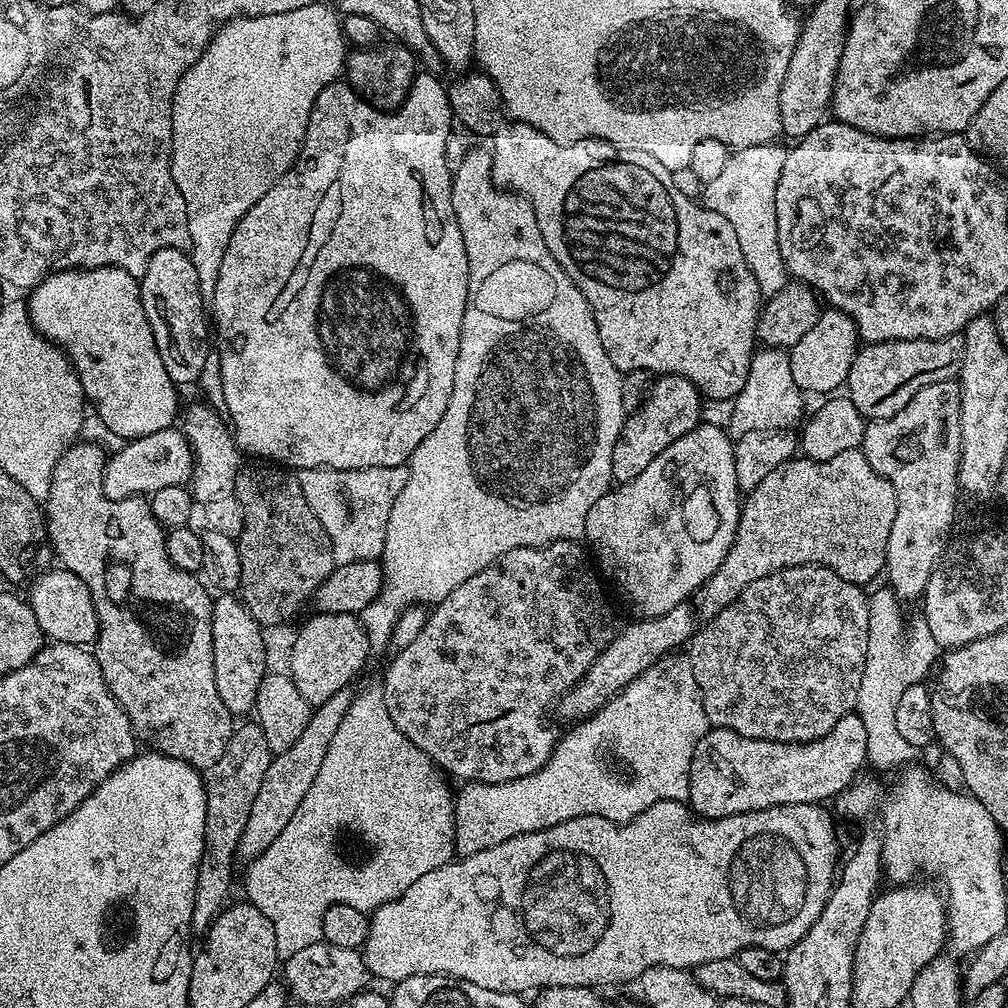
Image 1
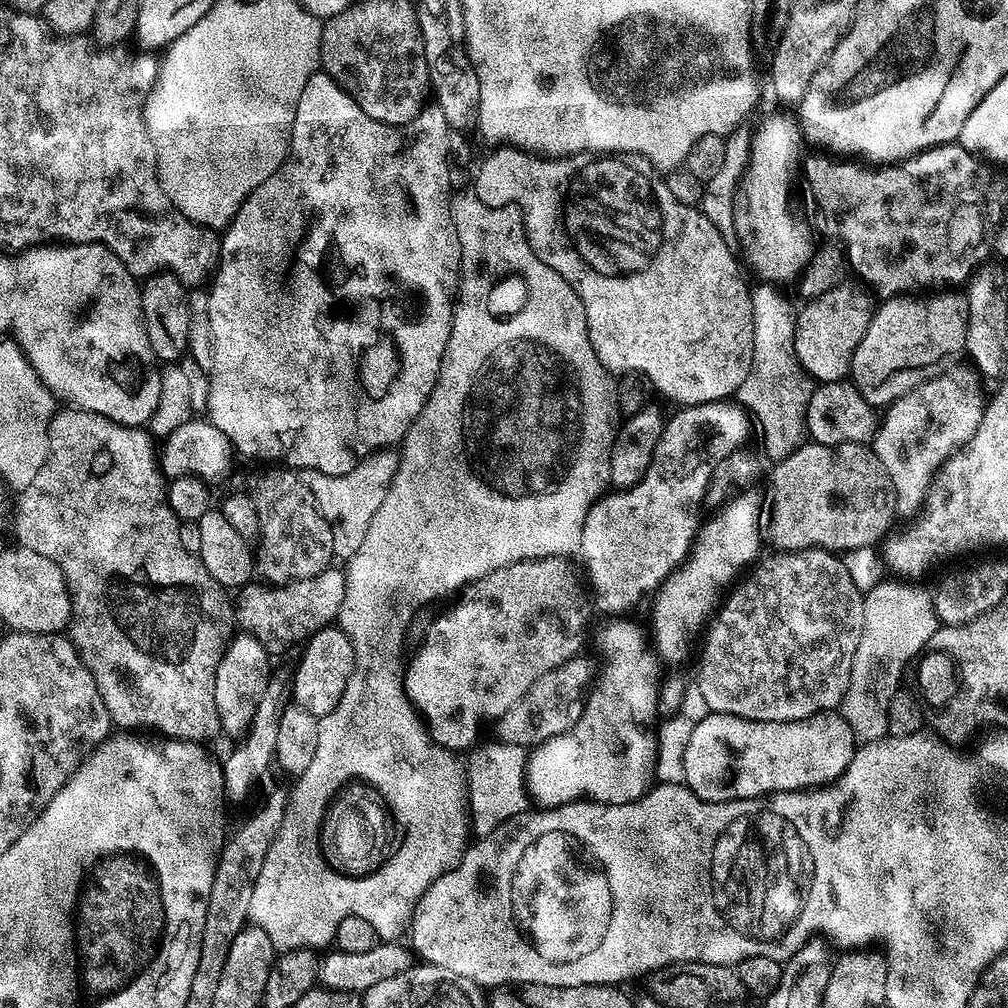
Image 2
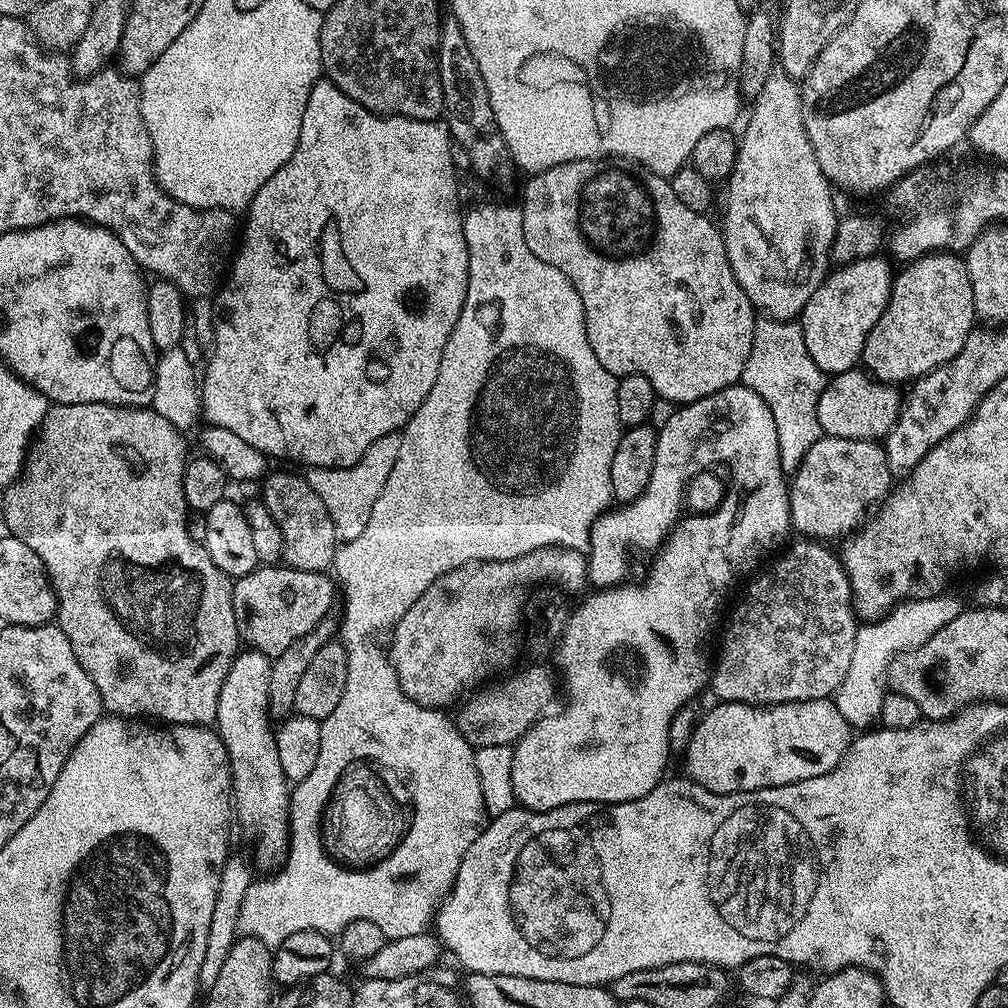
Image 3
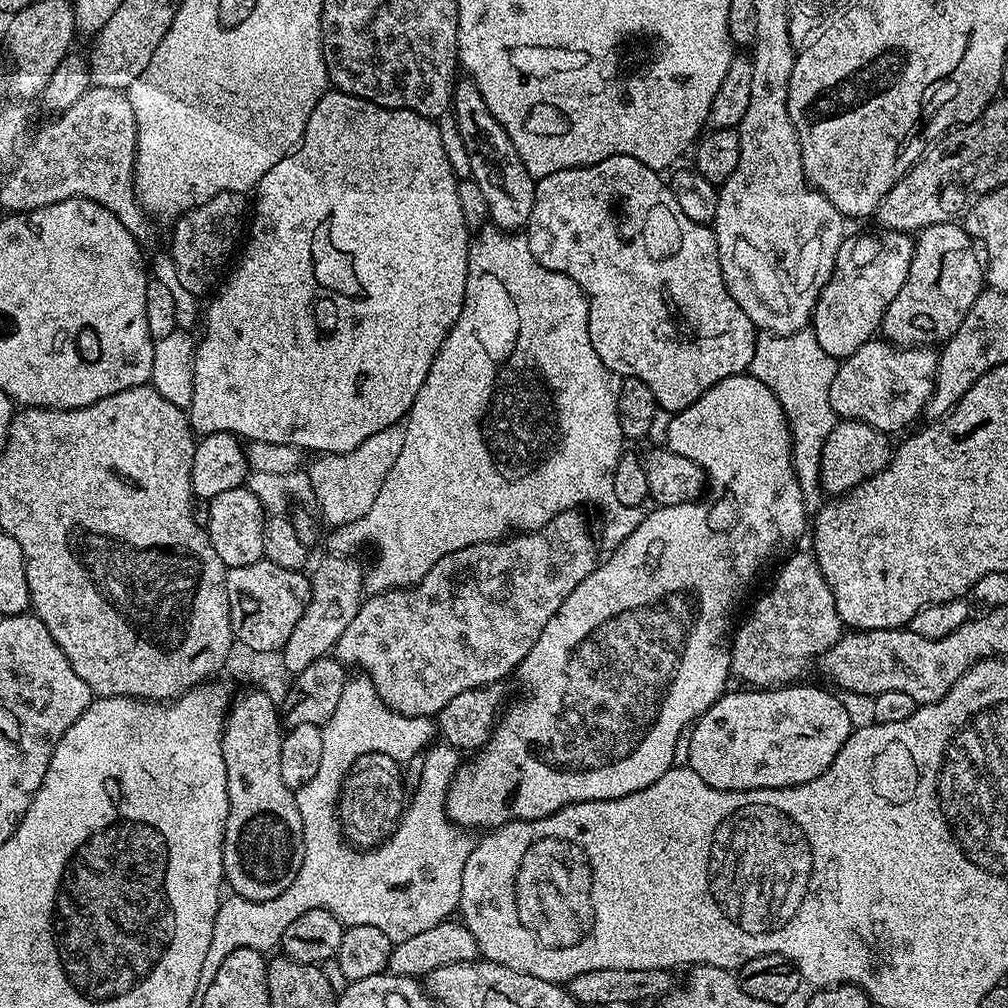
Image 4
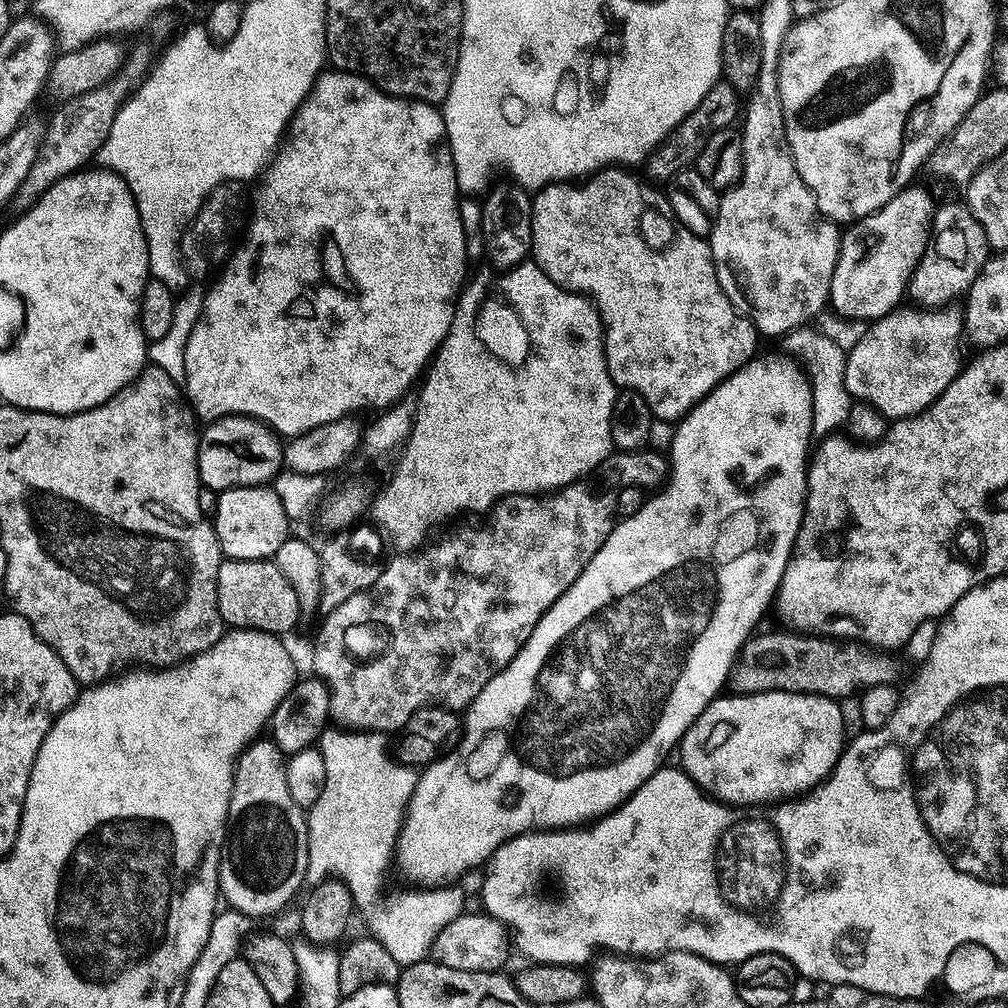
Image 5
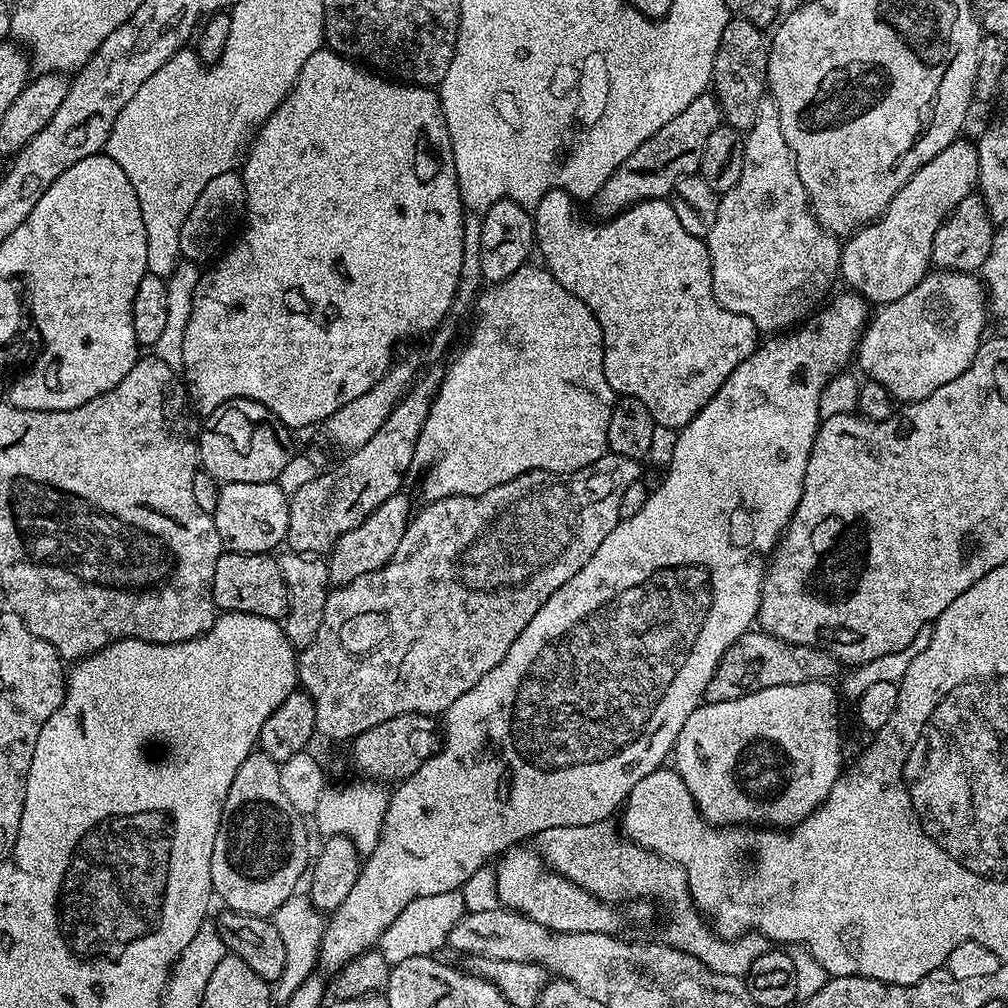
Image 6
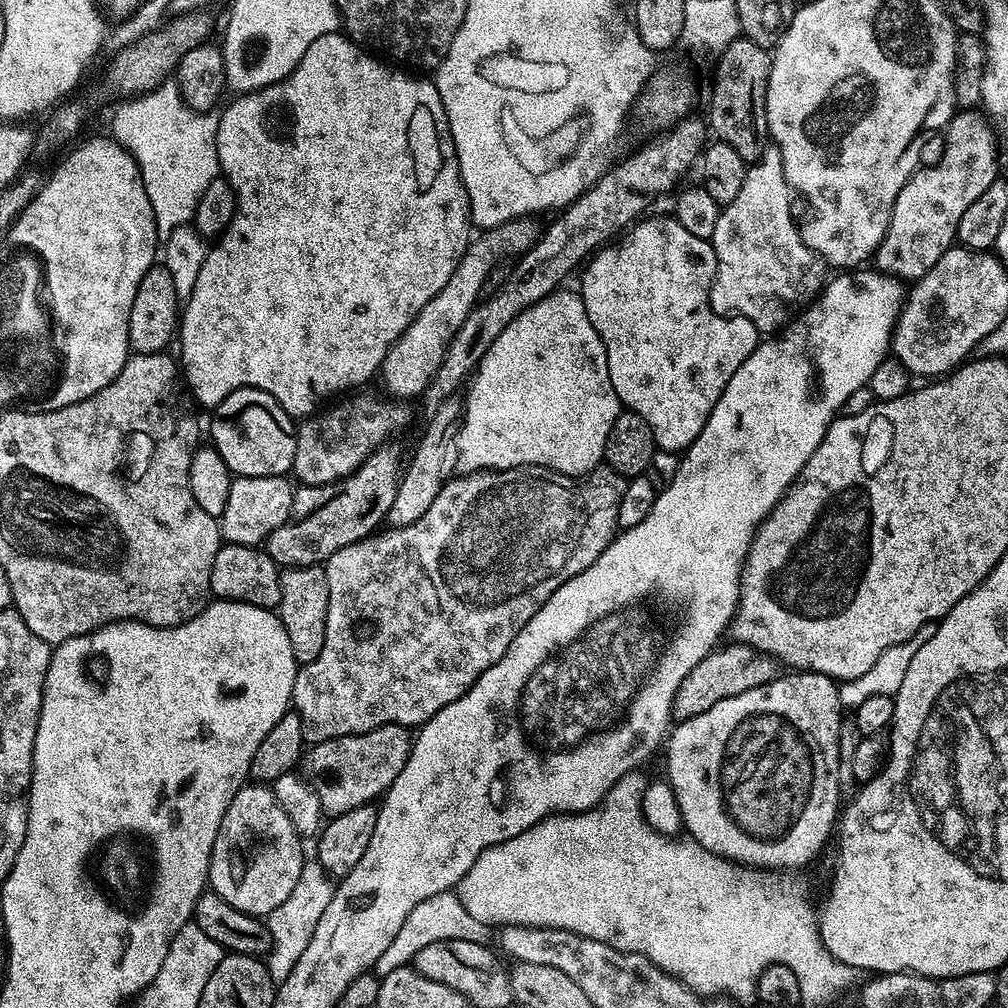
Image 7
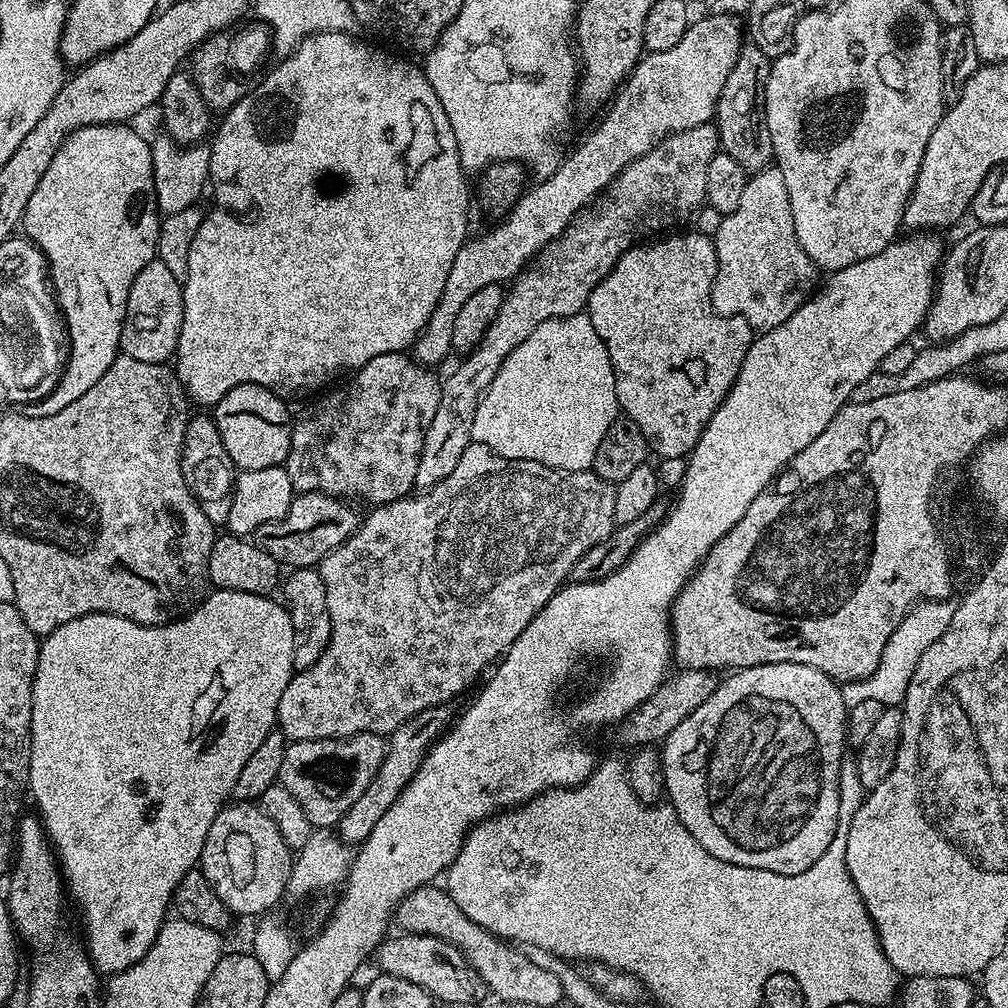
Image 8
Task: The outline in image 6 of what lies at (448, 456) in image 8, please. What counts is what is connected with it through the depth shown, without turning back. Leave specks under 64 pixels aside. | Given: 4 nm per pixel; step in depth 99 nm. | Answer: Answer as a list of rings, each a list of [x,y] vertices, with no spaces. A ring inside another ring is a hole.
[[[401,490],[386,498],[386,502],[382,502],[382,506],[378,506],[378,510],[370,513],[358,527],[338,538],[328,560],[328,579],[333,585],[354,582],[354,578],[362,578],[362,574],[370,574],[386,566],[390,558],[394,558],[394,550],[398,550],[402,534],[406,534],[408,521],[414,515],[412,500],[406,493],[407,491]]]

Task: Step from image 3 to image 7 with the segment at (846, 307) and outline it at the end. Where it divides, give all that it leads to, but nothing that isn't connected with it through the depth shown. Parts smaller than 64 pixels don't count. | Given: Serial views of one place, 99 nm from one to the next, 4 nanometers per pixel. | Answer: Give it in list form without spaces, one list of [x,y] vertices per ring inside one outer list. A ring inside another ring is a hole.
[[[960,110],[952,117],[944,136],[944,153],[937,164],[921,166],[916,169],[914,175],[902,186],[898,194],[898,202],[894,202],[894,214],[890,214],[890,226],[882,238],[882,242],[876,248],[874,264],[881,272],[887,272],[889,276],[895,276],[904,282],[915,282],[921,276],[926,275],[930,266],[946,254],[946,250],[957,243],[956,231],[962,214],[975,200],[998,179],[996,172],[1000,164],[996,161],[996,137],[991,123],[983,115],[979,116],[976,110]]]

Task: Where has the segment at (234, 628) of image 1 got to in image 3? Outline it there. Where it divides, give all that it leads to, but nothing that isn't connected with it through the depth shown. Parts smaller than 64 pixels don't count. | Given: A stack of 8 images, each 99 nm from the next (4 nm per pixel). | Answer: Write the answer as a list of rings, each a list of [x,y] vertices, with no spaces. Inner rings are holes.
[[[255,650],[241,651],[230,666],[230,670],[226,674],[226,682],[222,682],[222,690],[218,694],[218,714],[214,725],[215,731],[218,733],[220,741],[224,744],[224,748],[228,752],[228,763],[232,769],[232,803],[234,805],[234,820],[246,835],[252,839],[252,856],[250,860],[257,869],[261,868],[261,873],[271,874],[284,865],[284,859],[288,857],[288,802],[290,799],[290,782],[286,778],[286,774],[282,774],[282,762],[278,762],[278,746],[276,745],[276,734],[274,731],[273,721],[269,717],[268,699],[270,698],[270,676],[271,676],[272,660],[261,652]]]

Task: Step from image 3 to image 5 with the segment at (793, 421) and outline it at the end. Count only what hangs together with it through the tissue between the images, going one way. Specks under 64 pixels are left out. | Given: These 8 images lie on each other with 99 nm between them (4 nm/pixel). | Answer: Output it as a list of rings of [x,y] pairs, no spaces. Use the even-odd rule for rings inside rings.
[[[797,330],[788,333],[788,348],[808,367],[806,379],[812,389],[812,434],[816,438],[825,438],[843,429],[848,423],[848,411],[854,403],[844,386],[847,355],[840,352],[840,344],[828,336],[815,336],[809,330]]]

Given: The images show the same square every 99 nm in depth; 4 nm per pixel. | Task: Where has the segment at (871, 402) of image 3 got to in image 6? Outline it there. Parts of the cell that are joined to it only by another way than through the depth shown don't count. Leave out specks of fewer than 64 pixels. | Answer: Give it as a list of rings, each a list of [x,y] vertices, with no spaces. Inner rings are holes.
[[[932,270],[922,278],[922,282],[918,282],[918,286],[914,286],[914,290],[910,290],[910,294],[902,294],[902,298],[875,309],[858,341],[854,360],[855,363],[860,363],[867,379],[886,386],[893,401],[901,405],[917,404],[922,398],[934,394],[938,386],[954,382],[958,374],[962,374],[972,365],[972,360],[985,339],[984,327],[988,320],[990,321],[988,293],[979,275]]]

